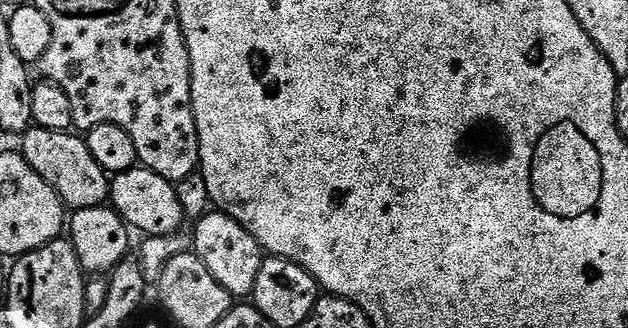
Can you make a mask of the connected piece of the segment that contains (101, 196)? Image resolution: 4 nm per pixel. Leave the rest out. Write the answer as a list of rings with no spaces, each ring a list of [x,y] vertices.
[[[34,126],[21,135],[20,142],[22,157],[56,191],[63,207],[71,211],[83,210],[101,206],[109,199],[111,179],[100,168],[100,164],[92,160],[92,152],[88,152],[85,137],[65,130],[45,130]]]

